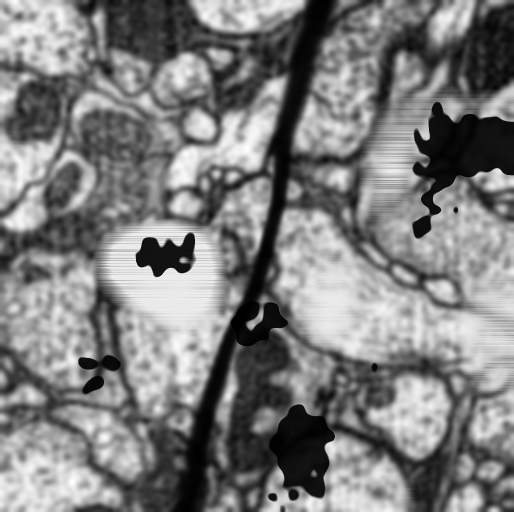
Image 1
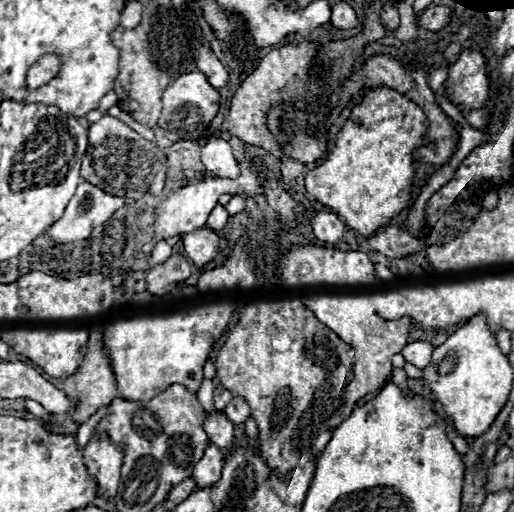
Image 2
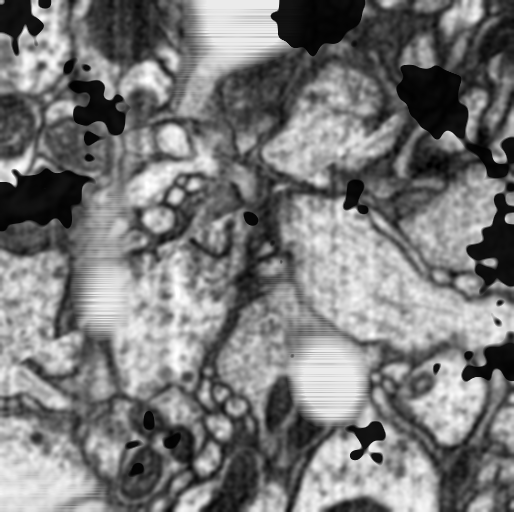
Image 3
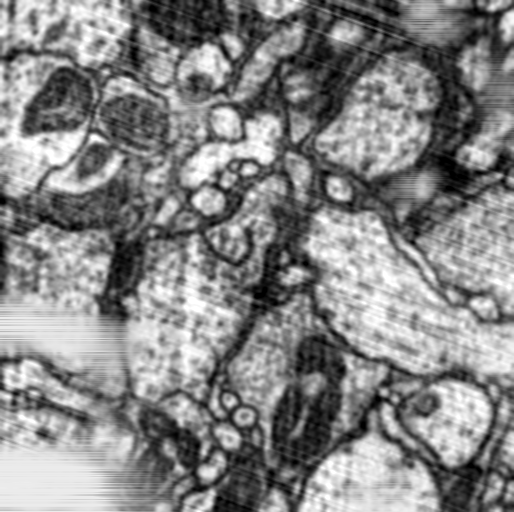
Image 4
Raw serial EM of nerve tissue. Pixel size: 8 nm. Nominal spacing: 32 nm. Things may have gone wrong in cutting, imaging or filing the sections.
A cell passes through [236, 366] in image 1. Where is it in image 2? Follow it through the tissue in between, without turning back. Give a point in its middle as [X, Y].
[304, 384]

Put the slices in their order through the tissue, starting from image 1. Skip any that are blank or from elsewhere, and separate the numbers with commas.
1, 4, 3, 2

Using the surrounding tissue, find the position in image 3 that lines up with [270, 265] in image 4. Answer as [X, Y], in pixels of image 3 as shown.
[254, 256]

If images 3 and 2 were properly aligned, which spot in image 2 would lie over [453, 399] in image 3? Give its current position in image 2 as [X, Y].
[475, 384]

